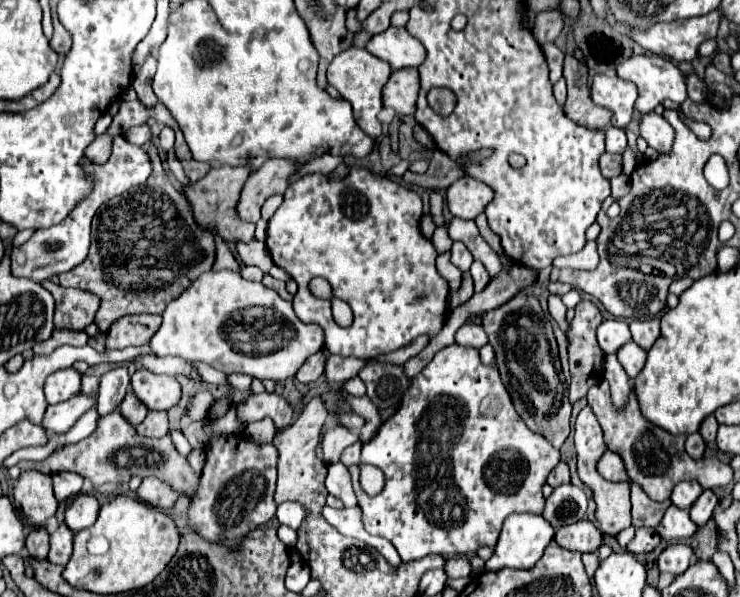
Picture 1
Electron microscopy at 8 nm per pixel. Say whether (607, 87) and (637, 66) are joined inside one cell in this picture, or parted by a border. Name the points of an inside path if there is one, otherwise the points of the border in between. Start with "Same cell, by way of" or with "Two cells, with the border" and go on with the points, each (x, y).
Two cells, with the border (616, 75), (619, 78), (629, 81), (630, 83), (633, 83), (635, 84), (635, 86), (637, 86), (638, 98), (635, 105), (635, 112)

